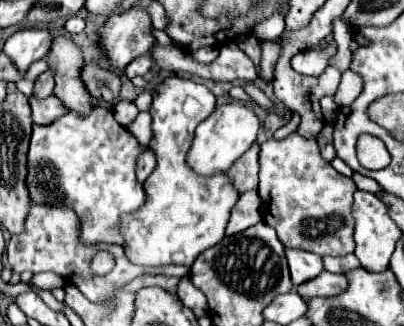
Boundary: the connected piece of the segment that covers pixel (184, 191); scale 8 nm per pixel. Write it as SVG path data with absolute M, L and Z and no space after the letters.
M169 76L159 84L149 84L145 78L133 78L133 84L145 88L153 96L149 110L153 118L153 138L149 148L157 154L157 166L143 182L147 202L139 212L123 216L121 220L127 256L141 266L191 266L203 250L215 246L225 236L231 208L239 200L239 192L227 174L199 176L187 164L195 128L215 110L215 96L203 84L179 76Z

